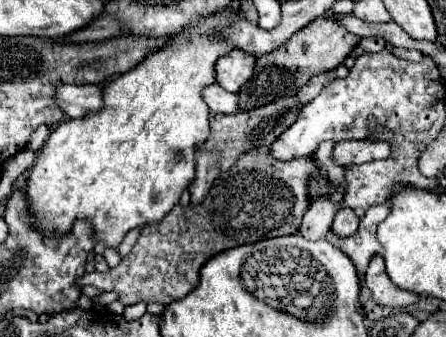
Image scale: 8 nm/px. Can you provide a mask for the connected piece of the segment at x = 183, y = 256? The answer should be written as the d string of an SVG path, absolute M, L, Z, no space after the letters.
M256 147L242 155L226 175L220 175L220 179L214 181L200 205L176 205L160 223L142 227L130 255L122 259L116 269L106 273L84 273L76 279L76 285L94 285L102 291L116 291L124 305L134 305L138 301L168 305L198 287L200 269L214 255L262 239L298 233L300 221L308 209L308 175L320 171L320 161L278 161L272 159L268 151L270 147Z

